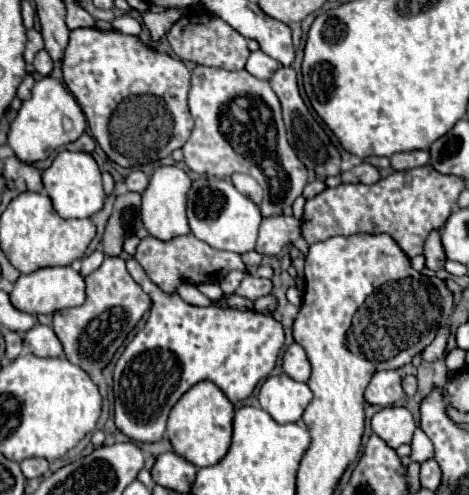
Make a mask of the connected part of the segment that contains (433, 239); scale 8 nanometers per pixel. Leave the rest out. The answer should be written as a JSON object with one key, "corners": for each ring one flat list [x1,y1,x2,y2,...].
{"corners":[[433,230,425,242,425,266,429,270,441,270,445,266,445,252,441,246,441,238,439,238,439,230]]}

